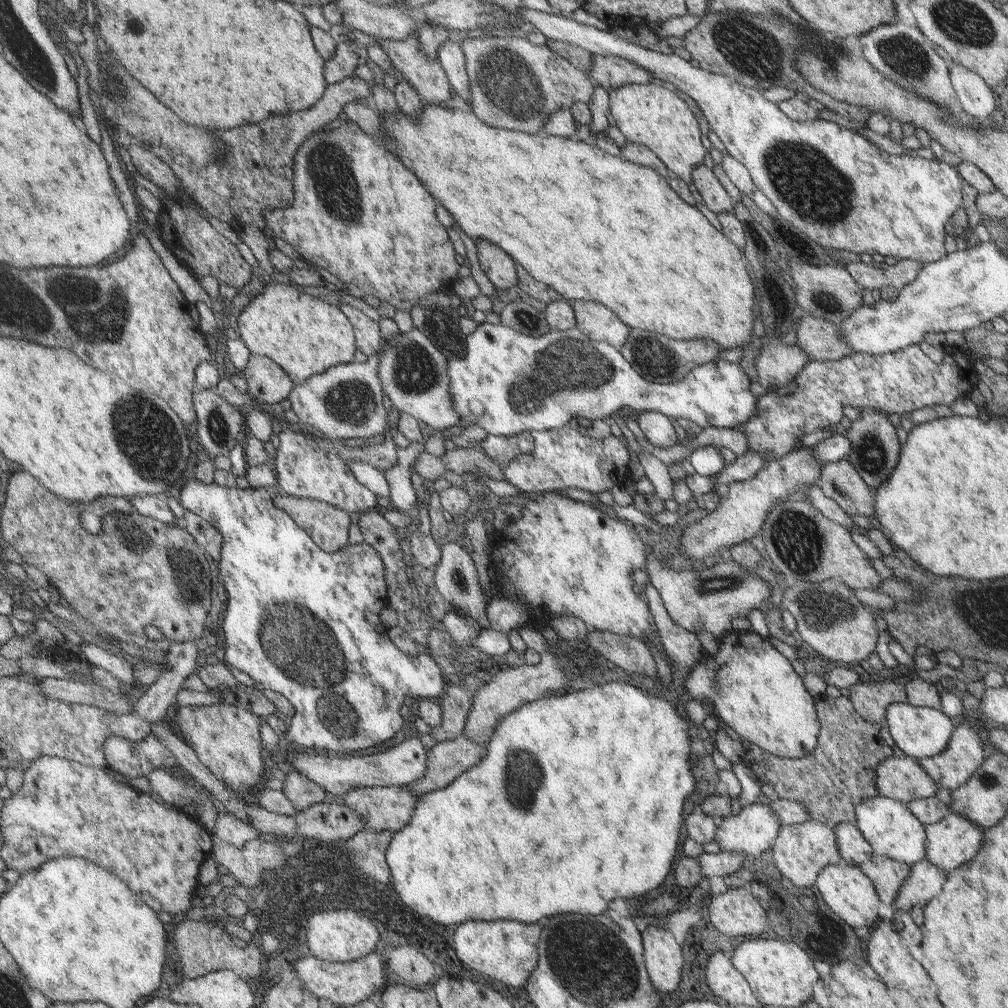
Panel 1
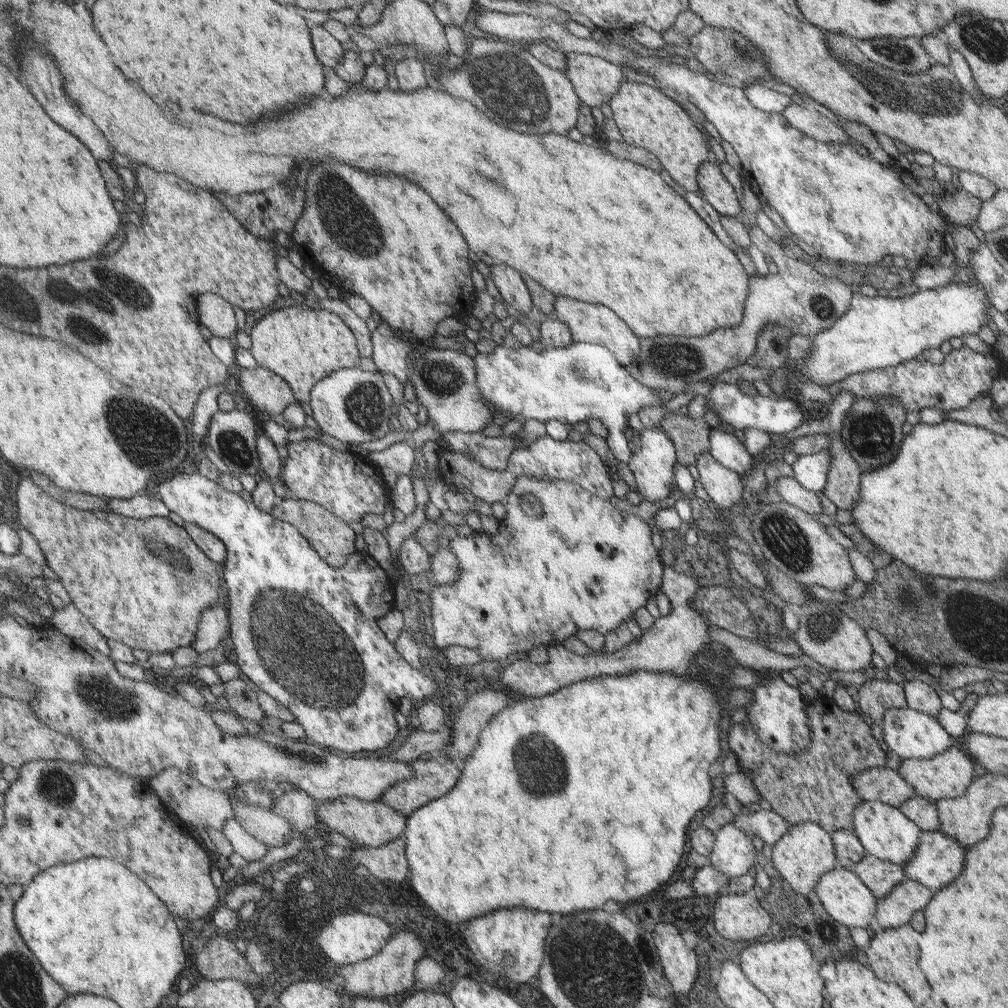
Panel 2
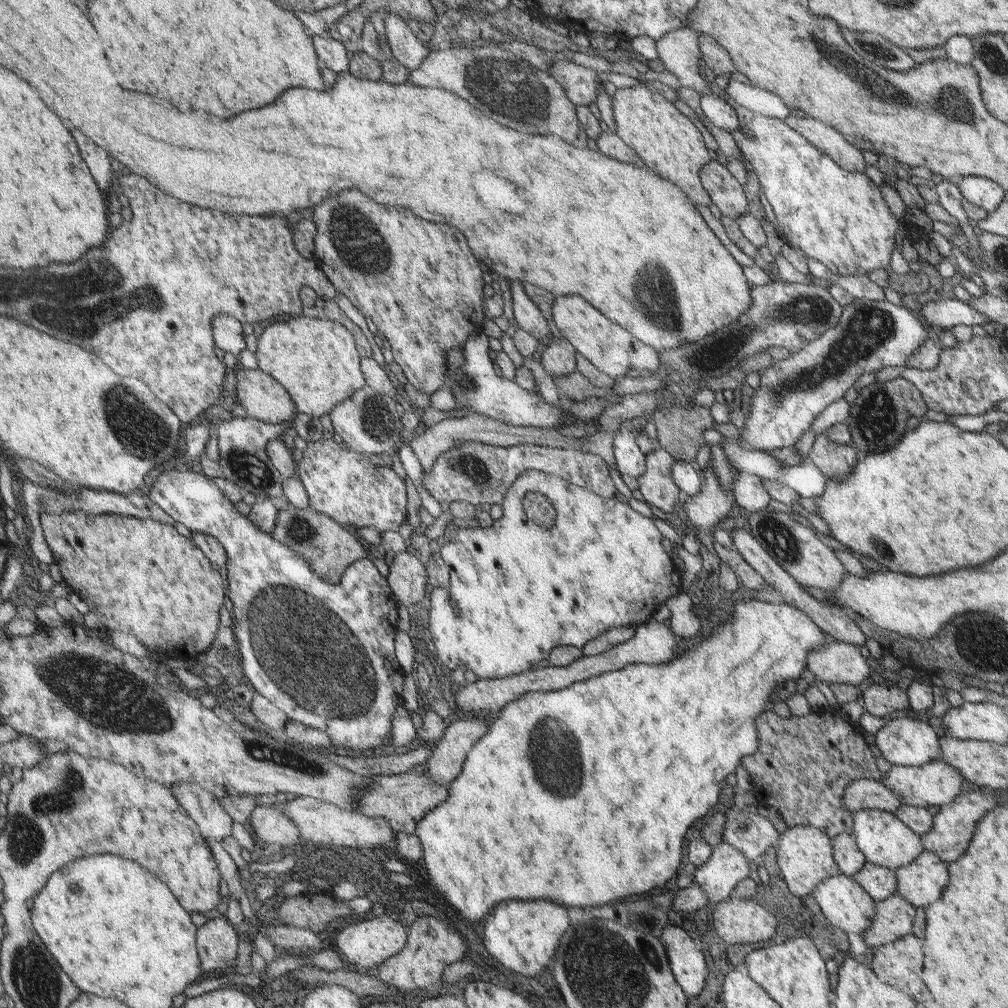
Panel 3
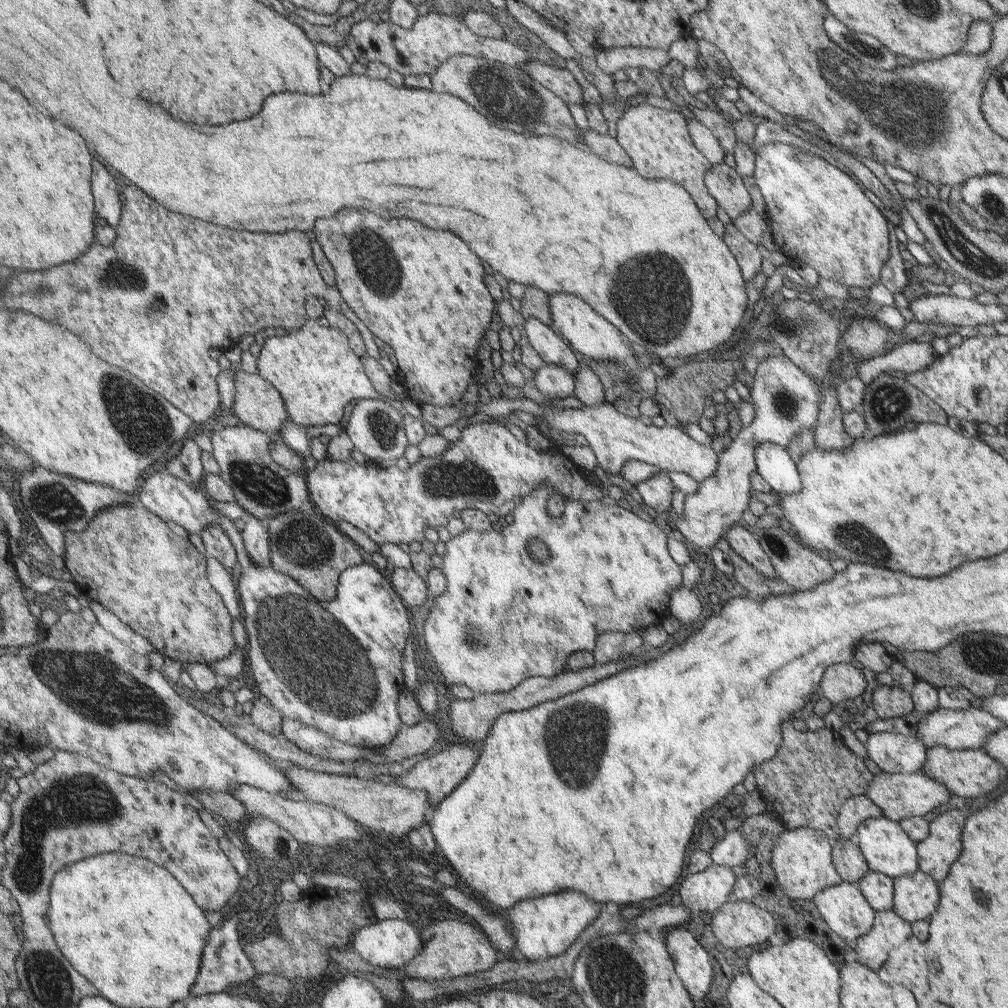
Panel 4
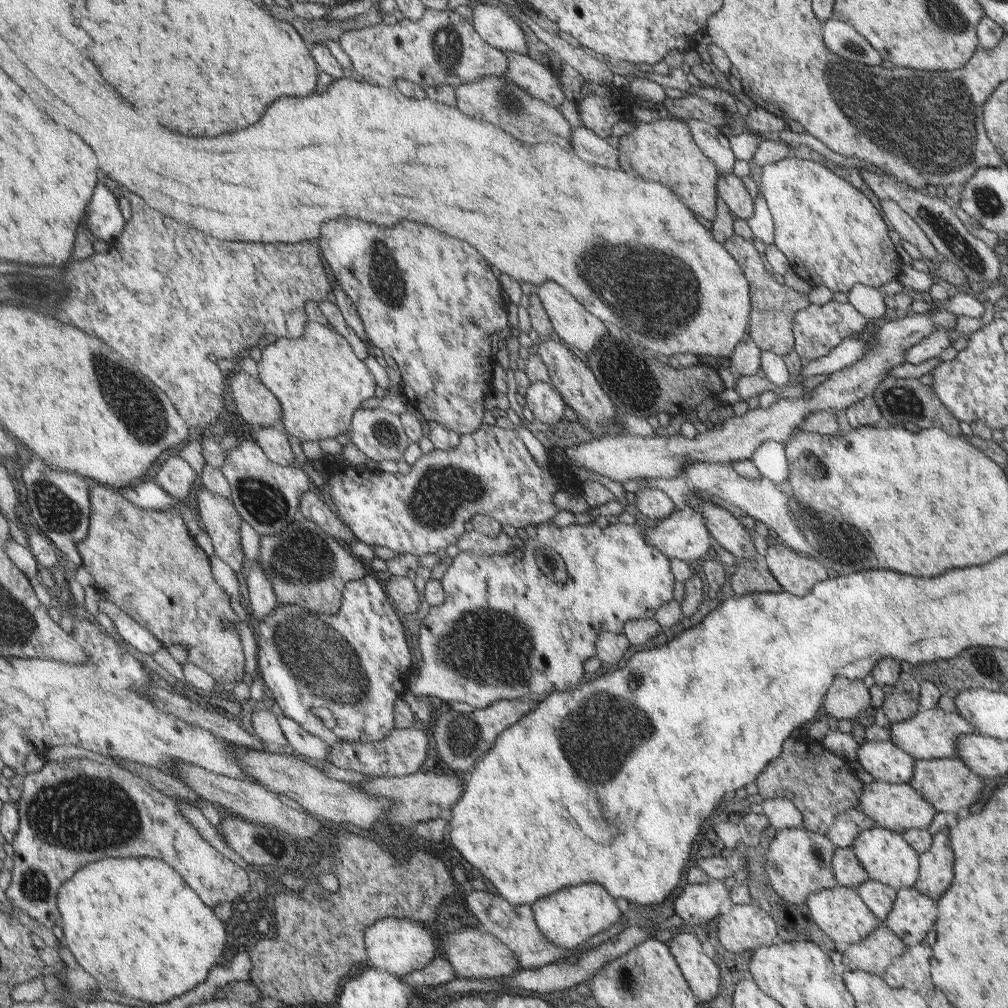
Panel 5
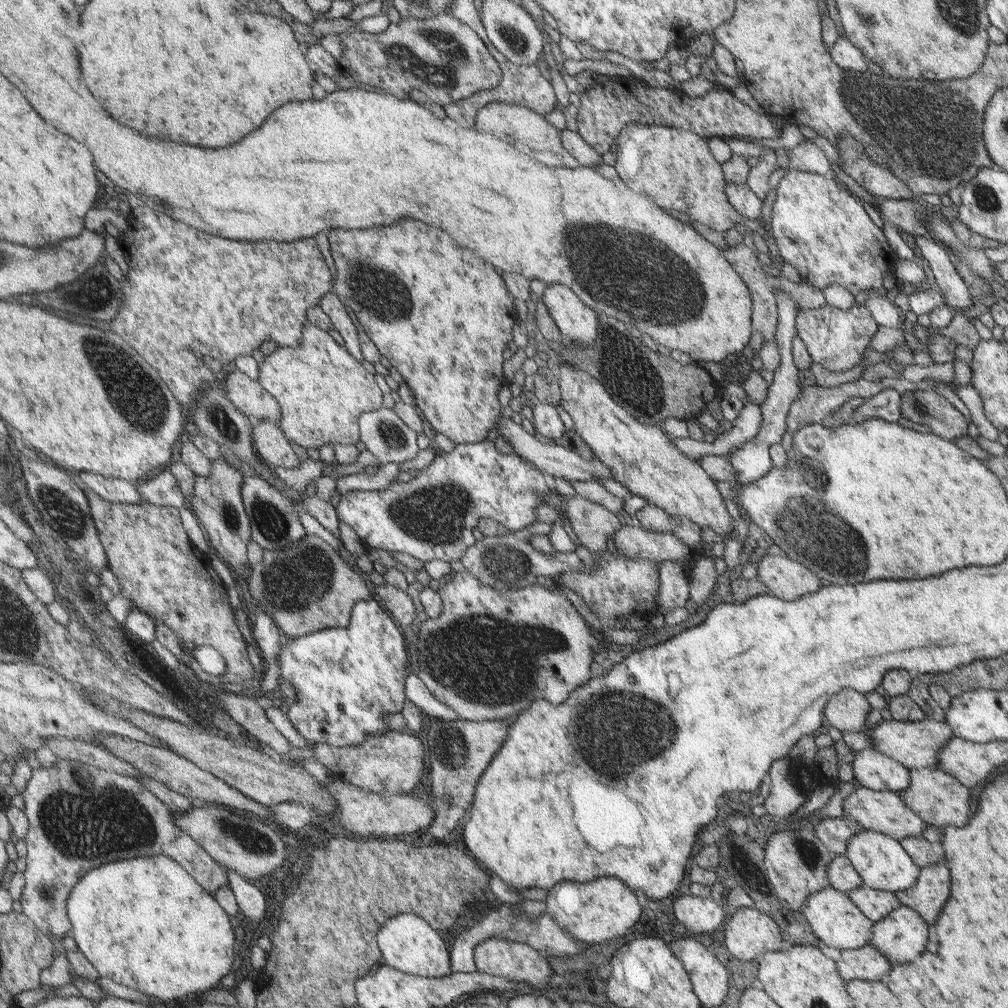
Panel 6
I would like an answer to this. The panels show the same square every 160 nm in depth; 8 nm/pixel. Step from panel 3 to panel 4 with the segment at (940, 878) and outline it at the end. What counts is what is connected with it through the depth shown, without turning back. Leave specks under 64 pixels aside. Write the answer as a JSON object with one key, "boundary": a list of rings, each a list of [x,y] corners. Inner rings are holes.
{"boundary":[[[917,870],[909,876],[895,877],[893,879],[893,912],[897,913],[903,920],[910,923],[916,920],[929,918],[937,904],[940,902],[941,889],[939,884],[926,873]]]}

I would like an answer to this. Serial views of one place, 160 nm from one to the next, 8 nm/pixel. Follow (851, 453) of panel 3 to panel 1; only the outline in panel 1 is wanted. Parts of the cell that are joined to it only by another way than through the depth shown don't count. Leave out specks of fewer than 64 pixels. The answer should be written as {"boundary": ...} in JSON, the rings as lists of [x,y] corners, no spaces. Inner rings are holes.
{"boundary":[[[848,459],[824,464],[818,487],[847,515],[873,516],[873,496]]]}

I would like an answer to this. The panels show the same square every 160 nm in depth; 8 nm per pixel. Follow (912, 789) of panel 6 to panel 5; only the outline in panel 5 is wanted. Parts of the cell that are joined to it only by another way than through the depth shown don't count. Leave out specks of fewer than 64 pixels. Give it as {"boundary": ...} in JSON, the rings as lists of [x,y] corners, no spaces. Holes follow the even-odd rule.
{"boundary":[[[951,756],[949,759],[918,761],[908,784],[935,808],[935,812],[953,812],[958,817],[963,817],[967,814],[967,808],[971,808],[971,804],[975,804],[975,800],[983,796],[983,786],[987,784],[987,780],[983,780],[983,777],[975,774],[955,756]]]}

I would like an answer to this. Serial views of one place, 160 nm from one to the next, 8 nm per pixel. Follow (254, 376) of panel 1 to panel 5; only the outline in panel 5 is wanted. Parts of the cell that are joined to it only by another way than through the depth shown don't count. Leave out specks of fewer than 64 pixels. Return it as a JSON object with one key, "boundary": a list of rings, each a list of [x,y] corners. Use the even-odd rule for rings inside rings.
{"boundary":[[[240,370],[231,379],[230,389],[235,414],[242,418],[246,426],[255,429],[280,426],[283,418],[282,403],[260,378]]]}

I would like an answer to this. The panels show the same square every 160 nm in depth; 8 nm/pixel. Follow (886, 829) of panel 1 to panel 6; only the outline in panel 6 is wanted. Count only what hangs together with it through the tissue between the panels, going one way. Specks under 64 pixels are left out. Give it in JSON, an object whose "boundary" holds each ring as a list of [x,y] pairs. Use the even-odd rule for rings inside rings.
{"boundary":[[[863,830],[850,840],[847,852],[843,855],[859,874],[864,887],[898,894],[910,890],[918,881],[920,871],[915,862],[907,856],[907,852],[895,842],[893,837],[885,834]]]}

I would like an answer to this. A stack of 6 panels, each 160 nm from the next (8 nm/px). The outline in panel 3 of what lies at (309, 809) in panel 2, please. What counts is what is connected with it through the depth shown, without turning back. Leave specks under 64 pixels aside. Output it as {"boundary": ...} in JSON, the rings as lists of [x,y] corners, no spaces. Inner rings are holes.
{"boundary":[[[259,805],[250,824],[263,845],[279,844],[283,852],[292,851],[301,838],[299,827],[282,812],[282,808],[275,806]]]}

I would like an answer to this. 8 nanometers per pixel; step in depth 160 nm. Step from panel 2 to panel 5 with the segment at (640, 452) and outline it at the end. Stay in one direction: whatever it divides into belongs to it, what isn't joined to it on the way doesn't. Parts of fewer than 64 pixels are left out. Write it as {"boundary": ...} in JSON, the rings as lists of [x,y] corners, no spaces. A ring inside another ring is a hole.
{"boundary":[[[640,486],[634,495],[634,506],[638,510],[638,514],[642,514],[649,520],[655,520],[657,523],[660,523],[673,511],[677,510],[671,499],[661,490],[647,489]]]}

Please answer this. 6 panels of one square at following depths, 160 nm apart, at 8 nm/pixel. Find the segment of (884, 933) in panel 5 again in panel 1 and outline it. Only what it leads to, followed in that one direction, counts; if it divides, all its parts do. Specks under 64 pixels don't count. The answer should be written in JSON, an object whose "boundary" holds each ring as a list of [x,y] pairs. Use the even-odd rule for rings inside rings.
{"boundary":[[[927,859],[910,865],[909,878],[900,888],[892,904],[893,912],[907,913],[914,906],[923,907],[933,896],[941,892],[946,875],[941,869],[936,869]]]}

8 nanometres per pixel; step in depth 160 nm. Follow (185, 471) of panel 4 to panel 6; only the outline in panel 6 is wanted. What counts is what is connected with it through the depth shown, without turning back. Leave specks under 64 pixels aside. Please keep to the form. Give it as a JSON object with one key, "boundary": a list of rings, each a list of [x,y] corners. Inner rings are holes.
{"boundary":[[[167,468],[161,470],[156,477],[151,477],[147,482],[137,483],[142,490],[143,498],[147,503],[155,506],[176,507],[177,509],[186,507],[190,498],[183,496],[177,478],[171,474]]]}

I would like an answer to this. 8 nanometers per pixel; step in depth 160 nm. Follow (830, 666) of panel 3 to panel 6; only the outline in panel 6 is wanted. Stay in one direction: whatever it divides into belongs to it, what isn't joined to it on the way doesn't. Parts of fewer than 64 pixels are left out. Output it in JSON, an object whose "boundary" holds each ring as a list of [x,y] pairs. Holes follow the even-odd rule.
{"boundary":[[[843,688],[831,704],[827,704],[827,712],[823,712],[825,720],[842,732],[861,732],[865,726],[865,716],[869,712],[865,696]]]}

